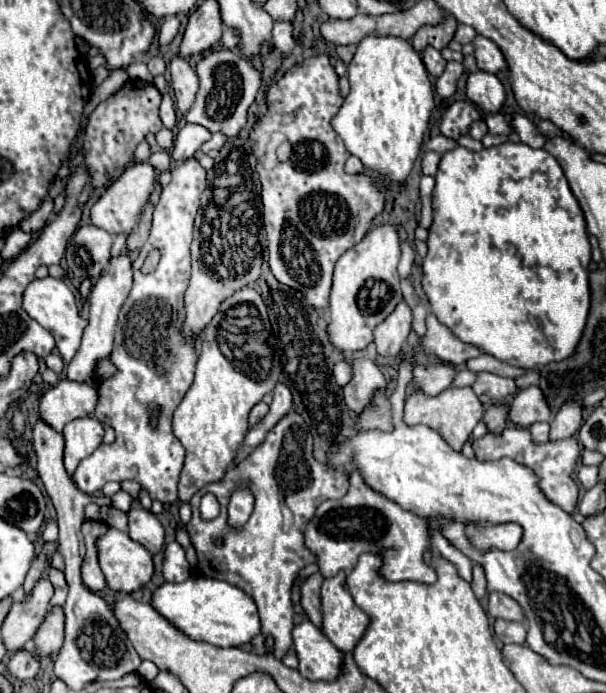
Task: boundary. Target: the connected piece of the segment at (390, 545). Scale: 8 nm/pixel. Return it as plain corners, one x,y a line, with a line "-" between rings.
358,470
350,474
350,488
344,498
336,502
324,502
316,510
312,524
308,524
306,544
318,556
320,574
324,578
336,576
336,572
352,570
362,552
384,550
384,566
382,574
392,580
414,580
432,584
436,580
434,568
422,562
422,552
430,550
428,522
418,518
412,512
402,510
396,502
372,490

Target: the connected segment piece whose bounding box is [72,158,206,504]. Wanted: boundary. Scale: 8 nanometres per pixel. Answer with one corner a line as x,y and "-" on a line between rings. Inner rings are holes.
196,158
186,160
184,164
172,168
172,182
164,186
162,196
154,208
154,220
152,220
152,230
148,242
140,248
140,254
136,256
134,264
134,286
120,308
118,324
116,324
116,334
114,334
114,350
110,354
112,364
116,366
116,374
108,380
102,380
98,386
100,402
96,406
94,416
112,426
116,432
116,440
110,446
100,446
96,448
90,456
86,456
76,472
74,472
74,482
84,494
98,494
102,486
110,480
122,482
122,480
136,480
142,488
146,488
152,496
152,500
160,502
174,502
178,498
176,486
178,478
184,466
184,446
180,440
172,434
172,412
174,408
182,402
184,394
188,392
192,378
194,378
194,368
196,368
196,340
186,340
182,330
184,330
184,292
188,288
190,280
190,244
194,236
194,216
200,208
200,198
202,192
206,190
206,170
200,166
-
154,246
162,246
162,258
158,268
152,274
142,272
142,262
148,256
148,252
-
158,410
156,422
152,422
152,414

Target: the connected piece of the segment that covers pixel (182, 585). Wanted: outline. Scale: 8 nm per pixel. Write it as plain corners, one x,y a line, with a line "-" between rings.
190,576
178,584
166,582
154,592
152,606
192,640
214,646
242,646
260,636
260,618
254,600
238,586
222,580

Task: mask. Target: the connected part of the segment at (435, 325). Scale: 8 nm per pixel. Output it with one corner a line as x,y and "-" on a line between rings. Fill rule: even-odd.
434,312
426,316
426,336
424,336
424,342
418,346
418,350
426,354
436,354
438,358
454,366
460,366
468,358
474,358
480,354
480,348
458,340
454,332
436,318

